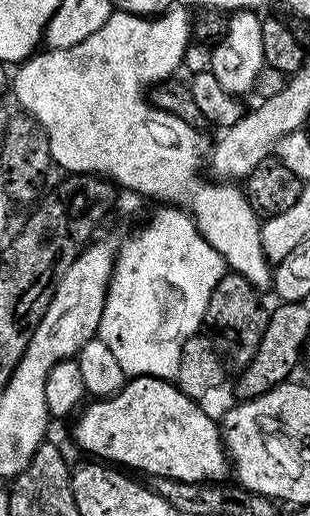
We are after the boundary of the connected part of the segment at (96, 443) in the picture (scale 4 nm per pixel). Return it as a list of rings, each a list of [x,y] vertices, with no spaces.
[[[130,377],[118,393],[90,403],[77,414],[74,437],[84,452],[98,456],[95,458],[127,470],[139,469],[150,477],[171,477],[177,481],[218,483],[228,473],[219,422],[213,421],[195,398],[180,392],[173,380]]]

